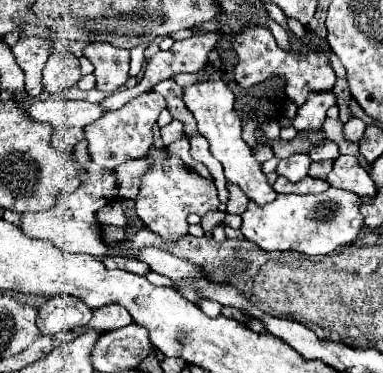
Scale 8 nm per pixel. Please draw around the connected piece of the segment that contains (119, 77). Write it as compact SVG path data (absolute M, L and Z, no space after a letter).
M92 43L84 49L84 55L94 65L96 89L112 93L122 87L128 79L128 49L120 49L108 43Z

